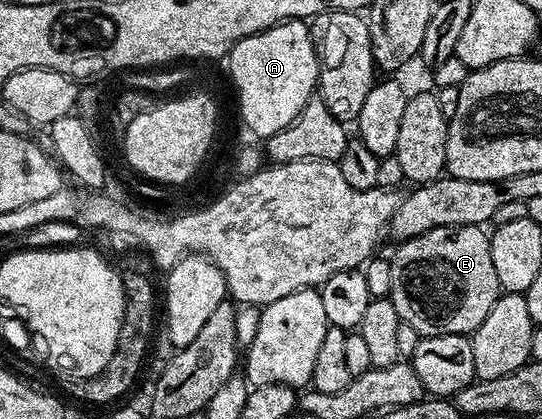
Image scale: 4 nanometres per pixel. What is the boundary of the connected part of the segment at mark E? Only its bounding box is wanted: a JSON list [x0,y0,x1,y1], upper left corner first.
[388,226,503,337]

